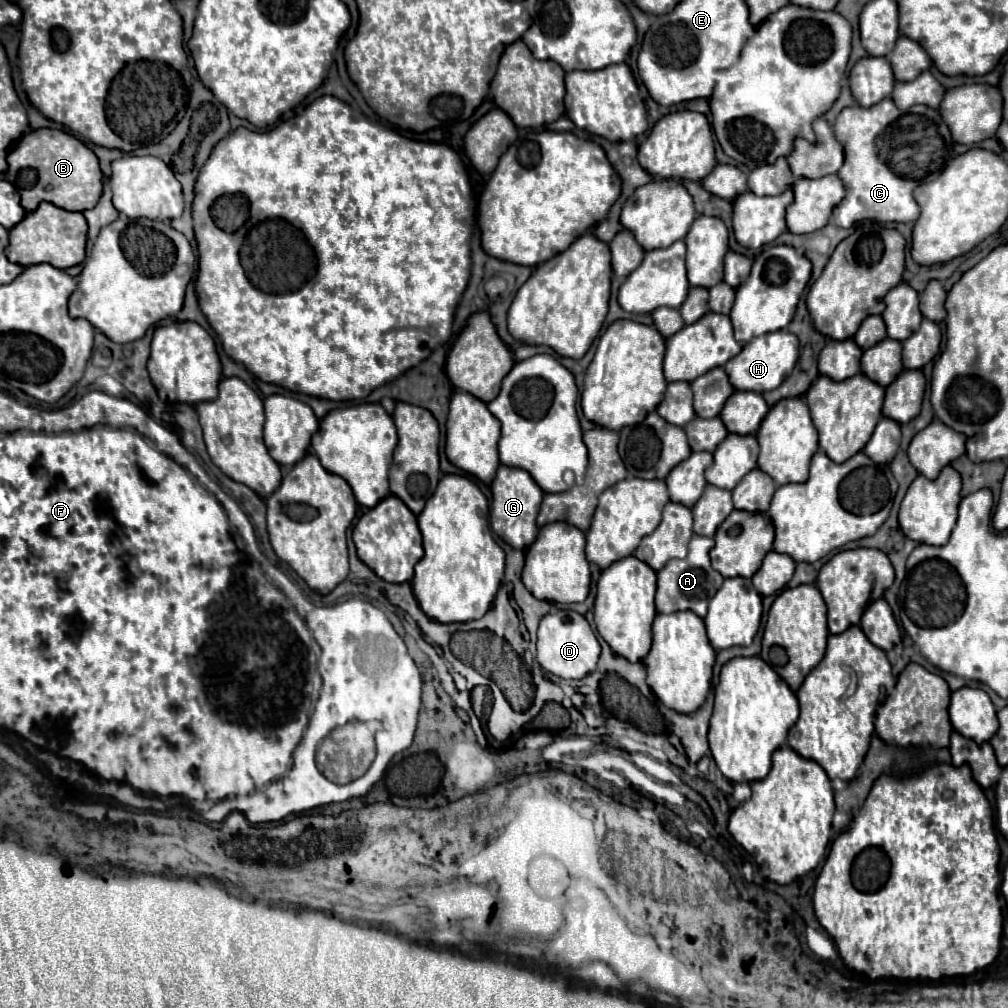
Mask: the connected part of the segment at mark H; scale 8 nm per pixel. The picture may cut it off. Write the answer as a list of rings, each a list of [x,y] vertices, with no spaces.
[[[776,330],[750,340],[738,356],[730,358],[730,362],[724,364],[724,370],[736,390],[766,392],[778,388],[784,382],[784,378],[792,372],[796,360],[798,360],[798,338],[788,330]]]

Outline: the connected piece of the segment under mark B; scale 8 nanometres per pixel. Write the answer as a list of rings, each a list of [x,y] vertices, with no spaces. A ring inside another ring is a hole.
[[[40,128],[22,136],[18,146],[8,154],[6,180],[18,190],[26,212],[36,210],[42,200],[64,210],[84,212],[94,208],[102,196],[102,172],[96,154],[72,134],[54,128]]]

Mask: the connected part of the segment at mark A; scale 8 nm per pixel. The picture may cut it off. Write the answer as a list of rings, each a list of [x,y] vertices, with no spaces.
[[[694,534],[688,544],[688,556],[684,560],[672,558],[666,566],[658,572],[658,592],[656,592],[656,610],[662,614],[670,614],[676,610],[692,610],[700,618],[706,616],[706,608],[710,598],[718,592],[724,578],[718,574],[710,564],[710,548],[714,548],[714,538]]]

